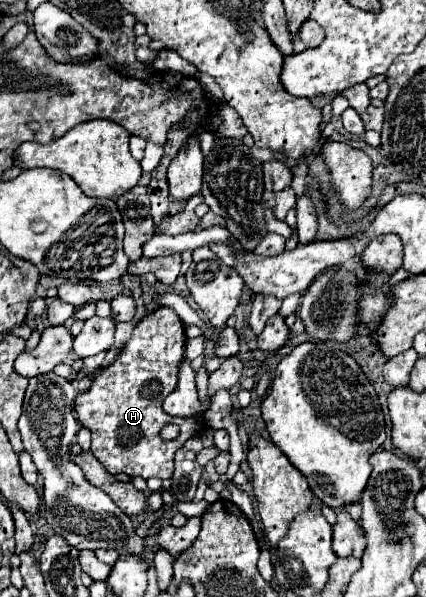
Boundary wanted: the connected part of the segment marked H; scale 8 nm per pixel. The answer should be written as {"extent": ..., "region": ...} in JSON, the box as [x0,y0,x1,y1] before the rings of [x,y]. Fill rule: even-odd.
{"extent":[75,308,203,480],"region":[[[159,308],[159,310],[147,314],[143,320],[137,322],[129,342],[121,348],[117,360],[113,364],[109,364],[107,368],[103,368],[93,378],[93,386],[87,392],[77,394],[75,410],[79,414],[79,422],[83,426],[87,426],[93,434],[91,452],[107,468],[109,474],[115,476],[115,474],[123,472],[123,474],[141,476],[141,478],[151,478],[151,476],[157,476],[161,480],[171,478],[173,476],[173,454],[185,444],[187,438],[191,438],[195,432],[203,430],[201,422],[197,422],[193,418],[169,416],[161,406],[163,400],[177,386],[177,372],[179,372],[179,364],[183,360],[183,352],[185,352],[183,322],[179,320],[179,316],[175,314],[173,308]],[[165,424],[177,424],[179,426],[179,436],[175,440],[163,440],[159,436],[159,432]]]}

